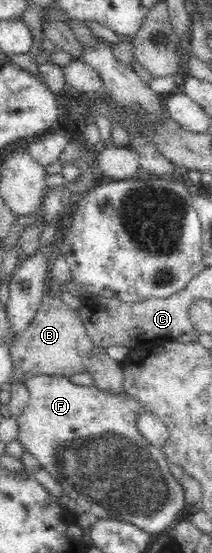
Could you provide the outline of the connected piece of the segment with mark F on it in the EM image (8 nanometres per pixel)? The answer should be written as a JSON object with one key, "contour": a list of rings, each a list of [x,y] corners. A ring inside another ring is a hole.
{"contour":[[[35,375],[27,379],[25,385],[29,390],[29,400],[24,411],[16,417],[17,440],[24,451],[32,453],[36,461],[61,484],[64,493],[76,503],[77,510],[93,513],[102,519],[132,523],[153,537],[179,521],[187,509],[184,486],[172,476],[162,450],[140,434],[137,420],[145,410],[138,398],[126,391],[114,394],[94,385],[77,385],[68,377],[58,375]]]}

